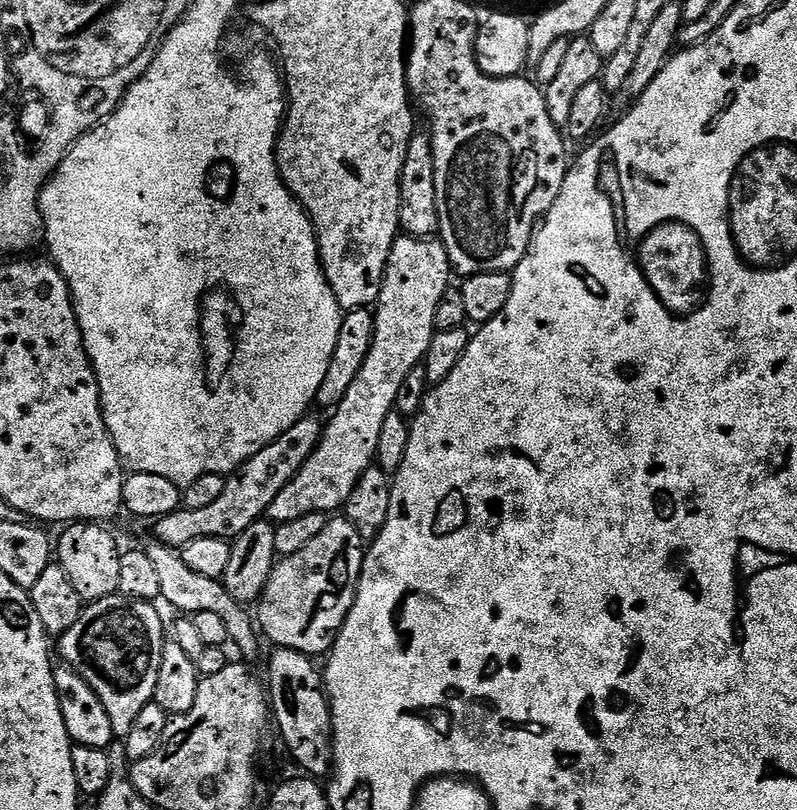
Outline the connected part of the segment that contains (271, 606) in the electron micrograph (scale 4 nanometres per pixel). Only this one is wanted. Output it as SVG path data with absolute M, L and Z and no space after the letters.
M347 518L329 519L326 530L322 530L322 534L318 534L318 538L310 542L310 546L302 546L298 554L283 557L272 569L264 594L258 601L258 624L262 632L264 627L265 634L273 640L276 648L289 648L313 658L319 658L320 655L323 657L331 649L337 632L354 606L365 559L366 540L357 525Z

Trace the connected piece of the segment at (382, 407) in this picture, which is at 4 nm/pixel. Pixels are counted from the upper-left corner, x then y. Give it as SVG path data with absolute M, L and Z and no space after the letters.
M401 234L397 236L392 253L388 259L388 270L384 273L384 285L380 291L380 298L374 308L376 317L376 329L370 354L354 378L350 390L344 392L340 403L335 405L332 421L323 427L318 446L310 454L310 458L298 470L298 474L290 483L281 490L274 502L268 508L267 519L277 525L285 524L306 514L326 512L343 509L347 500L363 472L373 467L379 450L379 438L382 436L382 428L386 423L386 416L396 408L396 399L402 384L412 370L422 364L427 357L428 347L437 334L436 315L442 298L447 294L453 283L454 269L451 260L448 259L447 247L439 244L436 238L421 238Z

